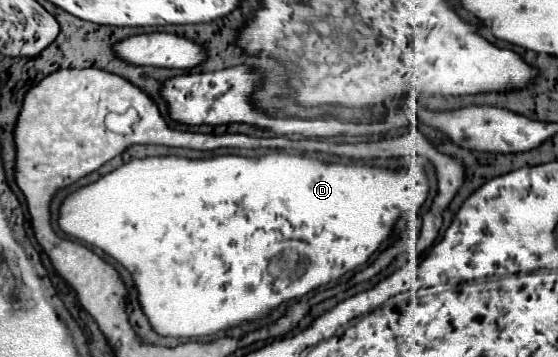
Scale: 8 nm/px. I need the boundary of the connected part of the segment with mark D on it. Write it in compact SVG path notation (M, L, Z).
M283 150L269 152L259 158L247 158L247 156L211 156L211 158L181 158L181 156L147 156L129 160L127 164L115 168L113 172L101 176L97 182L87 184L71 192L59 206L59 228L77 238L83 240L95 248L101 248L109 256L113 256L119 264L127 266L129 270L135 268L135 288L137 288L137 300L141 304L143 314L149 320L149 326L159 336L167 338L201 338L211 336L221 330L241 326L245 322L253 322L259 318L265 318L269 312L273 312L277 306L303 298L305 294L327 286L333 280L339 280L343 274L357 270L363 266L375 250L391 236L395 222L401 216L417 218L423 202L429 194L429 176L425 172L425 160L419 154L411 154L411 160L401 170L387 170L387 168L373 168L365 162L321 162L313 160L307 154L287 154Z

